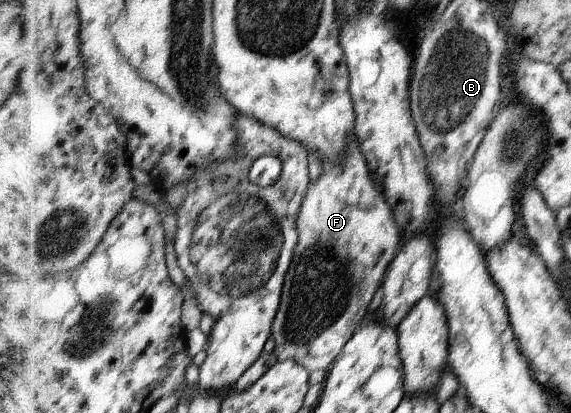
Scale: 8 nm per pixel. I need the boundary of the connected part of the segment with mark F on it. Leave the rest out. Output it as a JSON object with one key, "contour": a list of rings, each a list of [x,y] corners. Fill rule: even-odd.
{"contour":[[[354,142],[354,146],[350,146],[350,158],[346,158],[346,162],[342,160],[340,163],[324,165],[323,174],[314,184],[310,183],[307,196],[303,199],[302,210],[299,211],[297,218],[297,231],[299,232],[299,237],[295,246],[295,253],[283,280],[285,284],[283,286],[281,308],[278,309],[277,318],[273,326],[273,353],[278,362],[286,359],[296,360],[306,370],[314,372],[314,370],[327,369],[330,363],[340,356],[341,350],[345,348],[350,338],[353,337],[358,326],[366,320],[366,314],[368,314],[370,302],[372,302],[372,298],[374,298],[374,294],[378,290],[378,284],[380,284],[380,280],[382,280],[388,264],[394,260],[394,252],[396,252],[396,248],[400,244],[400,228],[396,226],[396,222],[392,218],[392,212],[390,212],[390,206],[386,204],[382,192],[374,186],[374,180],[370,178],[370,170],[366,166],[366,158],[362,156],[362,152],[360,152],[360,148],[358,148],[356,142]]]}

